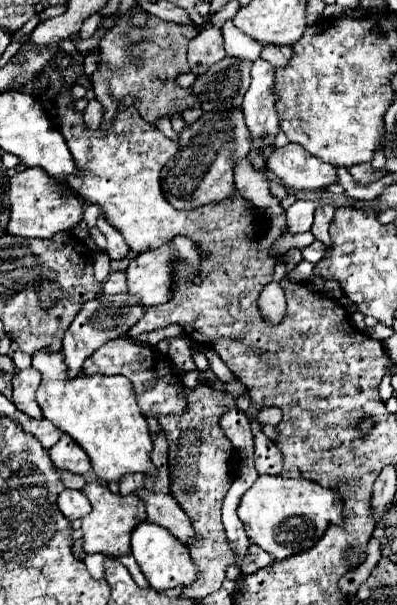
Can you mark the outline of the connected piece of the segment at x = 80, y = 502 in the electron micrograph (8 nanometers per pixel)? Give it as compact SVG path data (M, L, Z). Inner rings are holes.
M63 489L63 491L59 493L57 505L59 505L59 511L61 511L69 521L81 519L81 517L85 517L85 515L91 511L91 503L89 503L87 497L85 497L81 491L77 491L77 489Z

